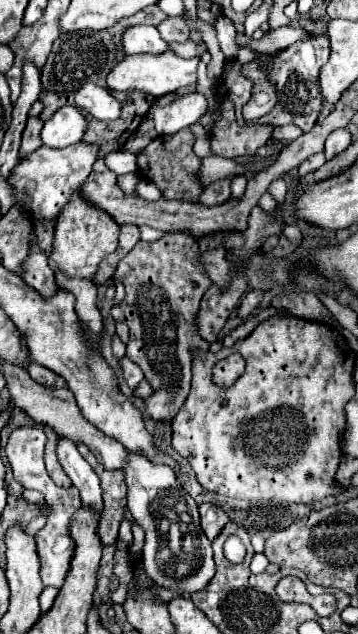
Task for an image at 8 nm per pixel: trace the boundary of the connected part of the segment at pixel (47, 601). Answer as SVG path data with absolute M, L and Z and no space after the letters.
M46 587L40 594L40 608L43 613L48 611L50 607L52 607L54 603L54 599L56 595L58 594L58 589L54 587Z

